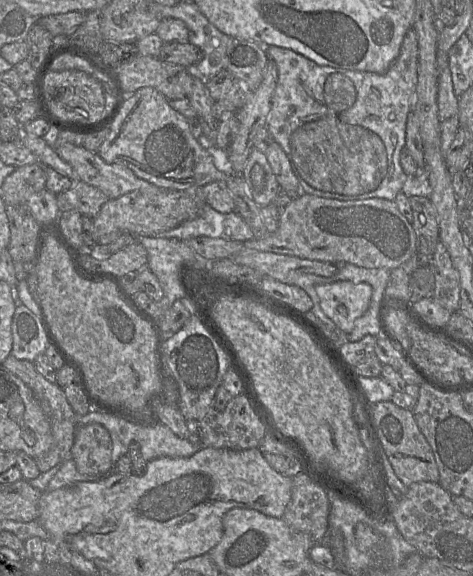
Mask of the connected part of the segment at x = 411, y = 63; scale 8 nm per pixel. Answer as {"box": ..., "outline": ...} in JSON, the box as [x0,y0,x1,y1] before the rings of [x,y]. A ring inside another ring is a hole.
{"box":[265,30,419,201],"outline":[[[415,30],[407,31],[398,58],[384,74],[321,66],[282,47],[266,46],[265,50],[278,70],[266,127],[286,153],[300,190],[341,201],[369,198],[394,201],[409,178],[400,165],[400,151],[405,146],[407,116],[413,111],[418,82],[419,49]]]}

